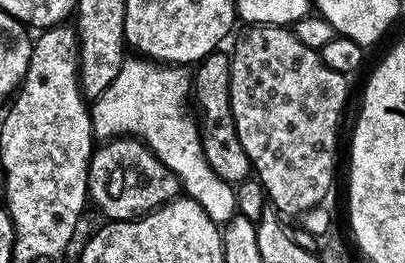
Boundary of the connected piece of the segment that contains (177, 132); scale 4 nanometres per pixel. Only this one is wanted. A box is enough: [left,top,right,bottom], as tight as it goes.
[91,56,237,224]

